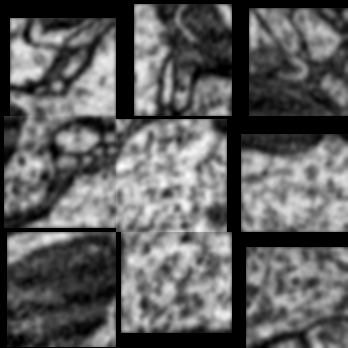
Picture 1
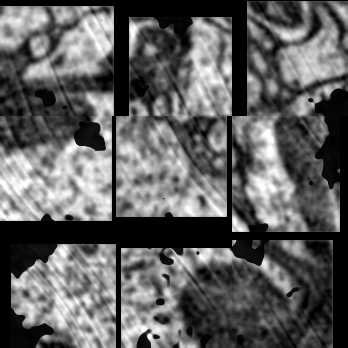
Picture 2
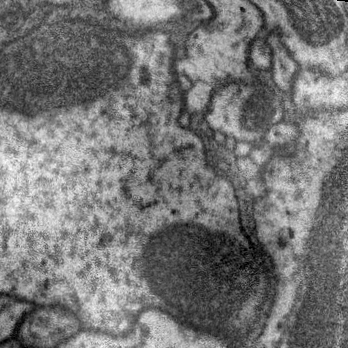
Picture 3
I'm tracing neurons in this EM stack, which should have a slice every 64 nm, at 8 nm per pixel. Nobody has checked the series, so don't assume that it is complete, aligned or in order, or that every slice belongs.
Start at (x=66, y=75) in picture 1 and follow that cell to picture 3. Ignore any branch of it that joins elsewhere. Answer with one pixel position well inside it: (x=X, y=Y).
(x=261, y=55)

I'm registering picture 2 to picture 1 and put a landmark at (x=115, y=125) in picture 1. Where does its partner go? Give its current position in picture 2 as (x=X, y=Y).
(x=193, y=123)

